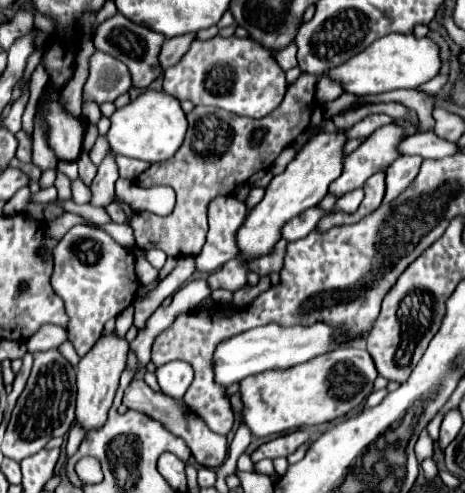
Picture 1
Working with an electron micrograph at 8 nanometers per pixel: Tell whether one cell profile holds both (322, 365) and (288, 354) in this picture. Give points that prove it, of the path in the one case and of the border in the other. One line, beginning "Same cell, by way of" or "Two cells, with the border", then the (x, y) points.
Two cells, with the border (239, 383), (249, 376), (256, 376), (268, 371), (288, 370), (297, 364), (311, 361), (313, 358), (329, 352), (329, 350), (334, 350), (339, 344)

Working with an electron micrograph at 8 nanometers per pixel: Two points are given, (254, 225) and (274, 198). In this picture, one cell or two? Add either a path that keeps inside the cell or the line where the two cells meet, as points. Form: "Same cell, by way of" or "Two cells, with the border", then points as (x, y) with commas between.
Same cell, by way of (265, 210)

